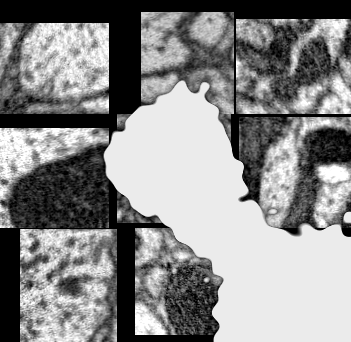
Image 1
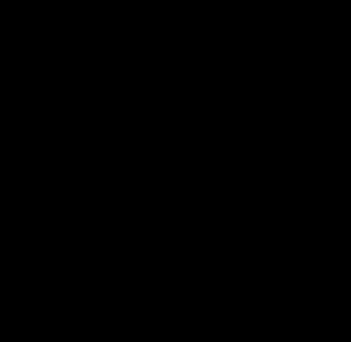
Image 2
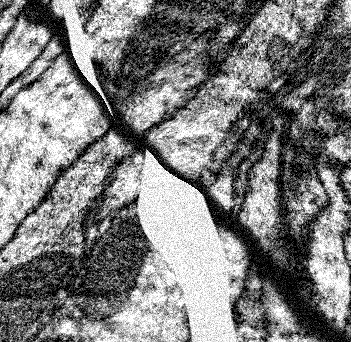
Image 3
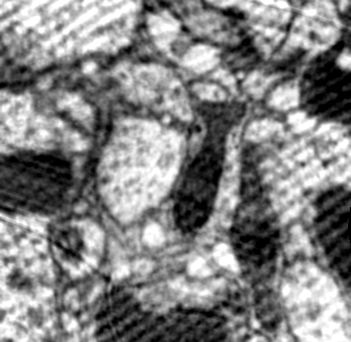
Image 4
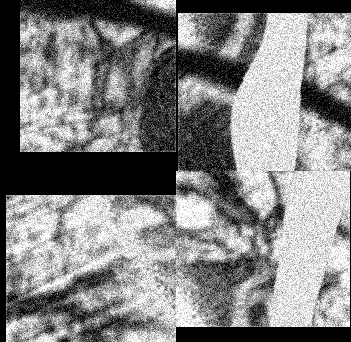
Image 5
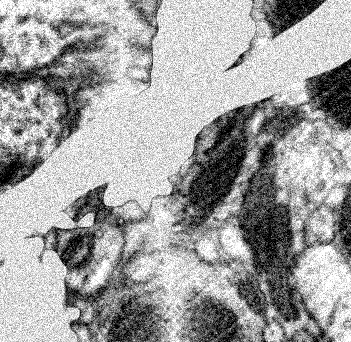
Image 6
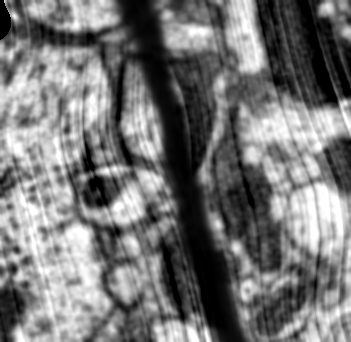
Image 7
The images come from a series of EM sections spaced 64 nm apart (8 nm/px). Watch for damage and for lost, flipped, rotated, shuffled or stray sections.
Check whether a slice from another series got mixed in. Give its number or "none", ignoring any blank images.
3

